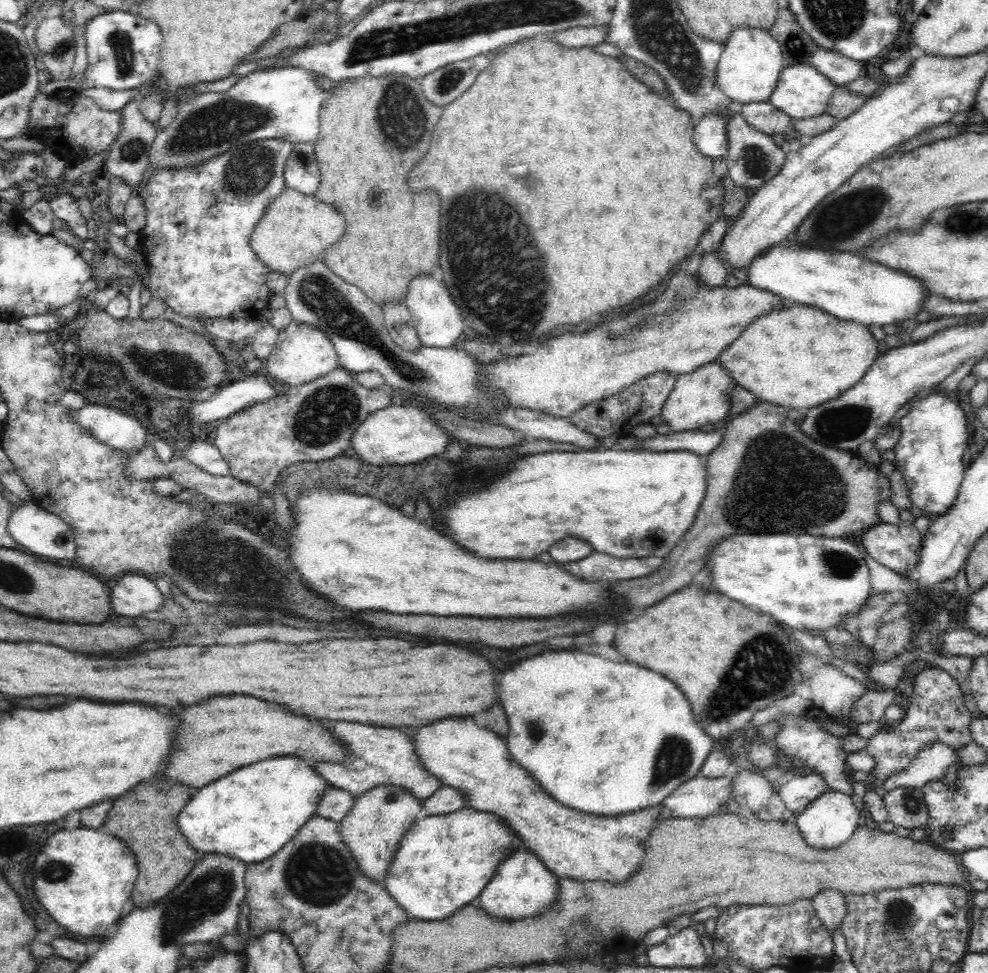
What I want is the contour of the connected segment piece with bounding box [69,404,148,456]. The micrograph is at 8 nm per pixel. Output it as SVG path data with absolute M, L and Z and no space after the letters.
M85 405L80 409L70 409L69 416L84 432L91 434L96 440L103 442L116 452L134 455L144 448L147 436L144 427L130 415L112 407Z

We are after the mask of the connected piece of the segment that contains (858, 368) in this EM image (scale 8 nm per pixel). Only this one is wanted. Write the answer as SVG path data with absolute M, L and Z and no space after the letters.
M784 304L781 309L776 307L769 313L755 318L754 322L752 322L746 330L740 333L737 339L734 339L734 342L731 342L728 346L725 346L725 349L719 354L716 361L719 362L719 365L724 370L727 370L736 385L740 385L742 388L748 390L748 392L751 392L756 398L758 398L758 400L783 406L787 410L797 408L806 411L810 407L818 406L823 402L838 398L840 393L843 393L851 386L854 386L854 383L858 382L858 380L862 378L863 374L866 374L866 371L873 365L873 362L879 355L878 344L876 344L876 340L874 340L868 326L836 318L826 311L821 311L818 307L798 304Z

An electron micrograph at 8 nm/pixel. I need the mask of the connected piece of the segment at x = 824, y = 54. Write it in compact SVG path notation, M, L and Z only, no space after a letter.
M818 47L811 64L823 76L826 76L834 85L846 85L861 77L861 62L850 60L839 54L831 52L824 47Z

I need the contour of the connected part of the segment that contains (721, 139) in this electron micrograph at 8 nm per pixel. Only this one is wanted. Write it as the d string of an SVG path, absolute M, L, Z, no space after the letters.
M706 114L706 118L698 120L693 130L693 141L702 155L714 158L727 155L728 141L726 127L729 120L727 114Z

